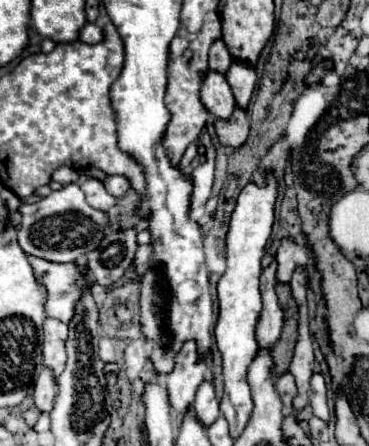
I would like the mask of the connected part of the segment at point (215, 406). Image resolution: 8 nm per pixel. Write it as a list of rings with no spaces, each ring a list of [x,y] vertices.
[[[203,382],[199,386],[195,402],[193,402],[193,408],[197,412],[197,418],[205,426],[213,424],[213,420],[219,416],[219,402],[215,398],[215,386],[213,386],[213,382]]]

